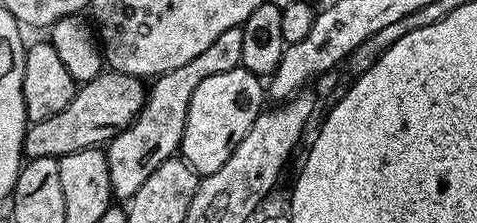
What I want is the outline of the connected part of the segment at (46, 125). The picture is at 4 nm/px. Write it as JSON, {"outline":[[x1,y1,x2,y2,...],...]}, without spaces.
{"outline":[[105,69,91,81,80,84,72,101,59,113,55,113,55,117,47,117,47,121,26,126,24,158,51,157,58,160,79,149,108,144,123,128,130,127,143,109,147,87,141,83,144,82,138,76]]}

